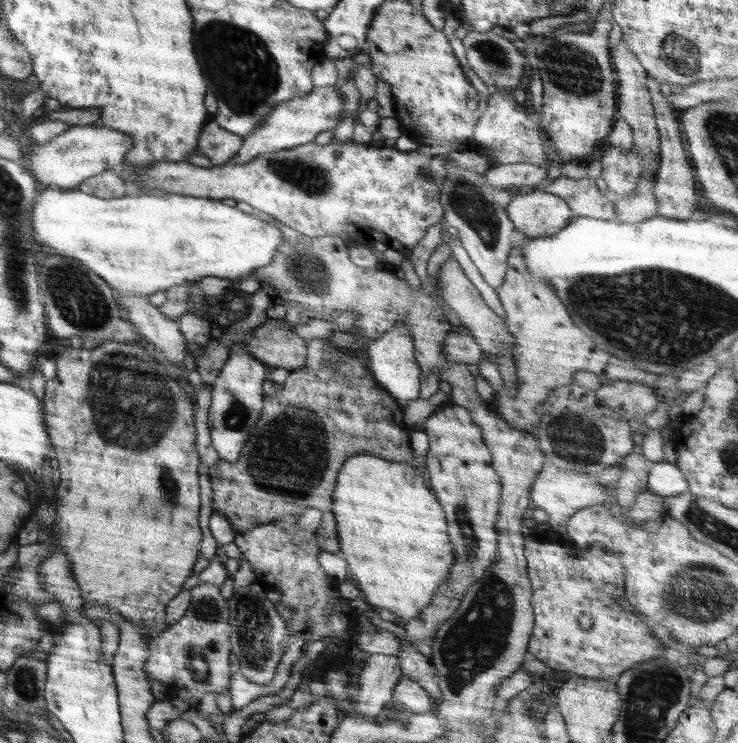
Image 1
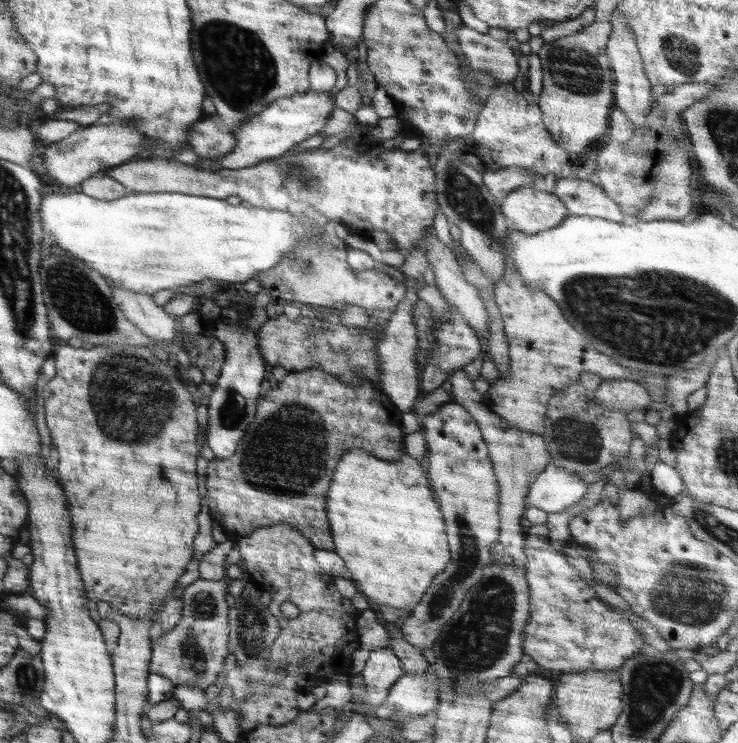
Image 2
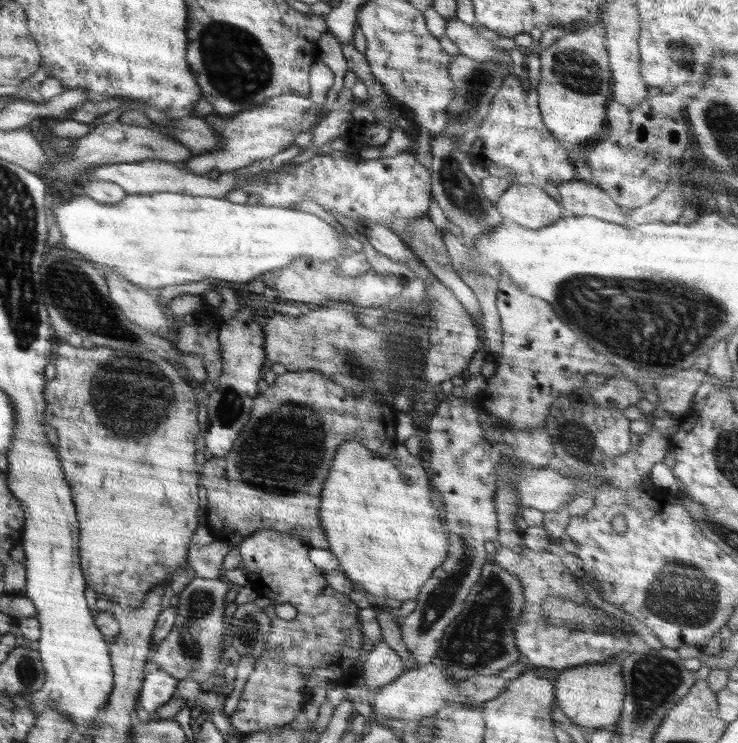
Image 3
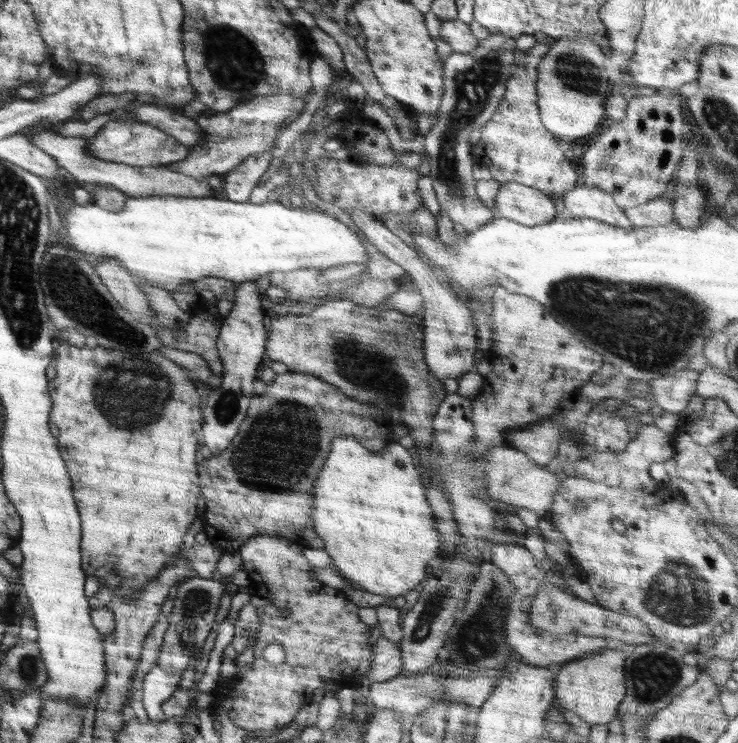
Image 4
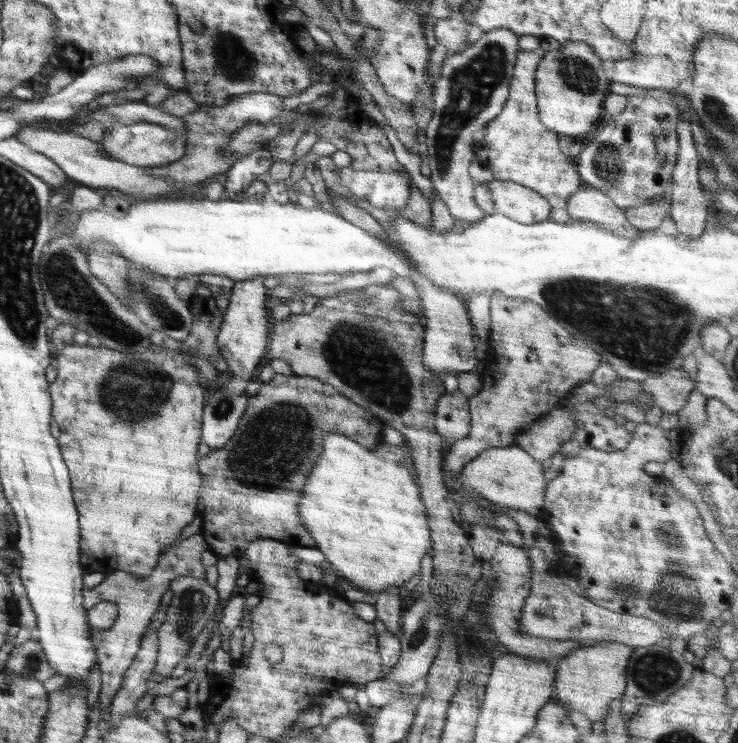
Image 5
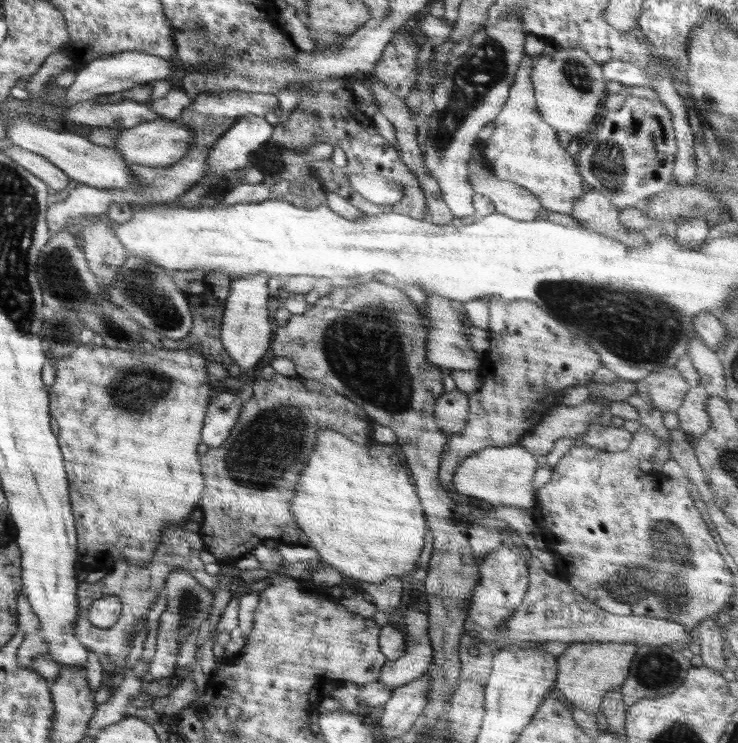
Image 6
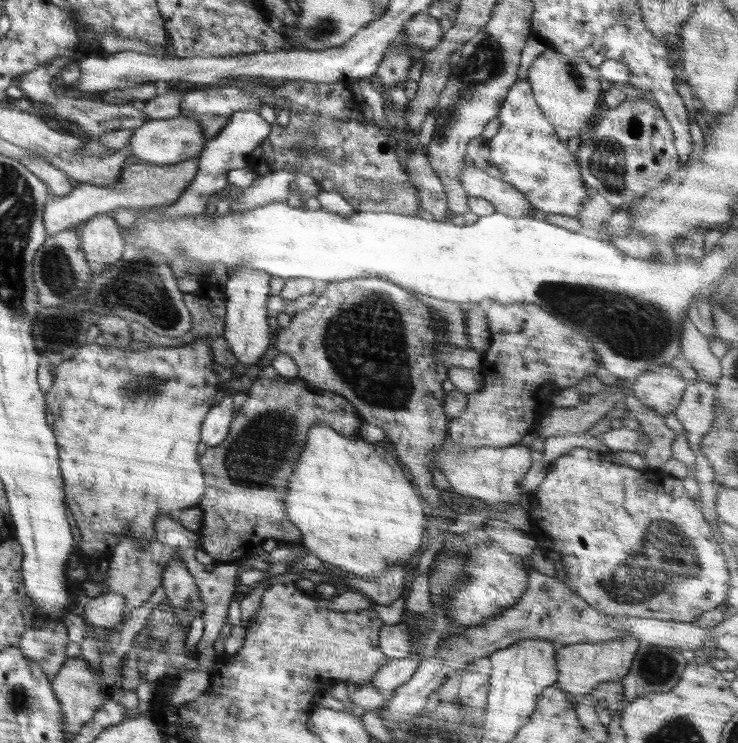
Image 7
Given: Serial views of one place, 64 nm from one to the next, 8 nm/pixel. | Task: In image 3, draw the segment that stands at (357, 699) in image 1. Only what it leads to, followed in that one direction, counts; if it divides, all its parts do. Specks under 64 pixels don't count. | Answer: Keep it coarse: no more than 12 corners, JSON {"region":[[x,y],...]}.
{"region":[[387,642],[376,643],[361,669],[370,694],[405,671]]}

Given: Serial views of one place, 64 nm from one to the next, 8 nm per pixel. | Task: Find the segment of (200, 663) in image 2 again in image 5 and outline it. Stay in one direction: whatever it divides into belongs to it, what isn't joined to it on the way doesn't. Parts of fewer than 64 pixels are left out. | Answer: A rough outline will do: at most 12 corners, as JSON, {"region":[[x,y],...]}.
{"region":[[179,576],[157,631],[153,672],[169,676],[219,602],[206,579]]}

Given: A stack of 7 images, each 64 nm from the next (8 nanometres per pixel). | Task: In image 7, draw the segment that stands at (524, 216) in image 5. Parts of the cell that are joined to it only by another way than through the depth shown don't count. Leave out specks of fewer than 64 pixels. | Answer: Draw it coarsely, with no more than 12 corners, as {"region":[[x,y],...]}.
{"region":[[468,163],[458,180],[466,194],[496,211],[532,217],[534,206],[514,185]]}

